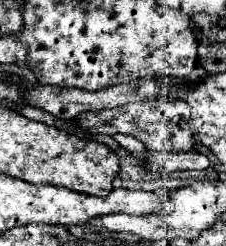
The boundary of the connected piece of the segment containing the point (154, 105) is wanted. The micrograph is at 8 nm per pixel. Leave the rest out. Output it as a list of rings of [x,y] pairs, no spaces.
[[[155,99],[145,103],[127,103],[123,107],[103,109],[103,111],[91,111],[81,113],[75,121],[85,133],[101,133],[101,135],[115,135],[115,133],[127,133],[139,139],[149,151],[187,151],[193,145],[193,137],[189,131],[179,127],[181,117],[187,117],[189,107],[183,101],[175,99]]]

